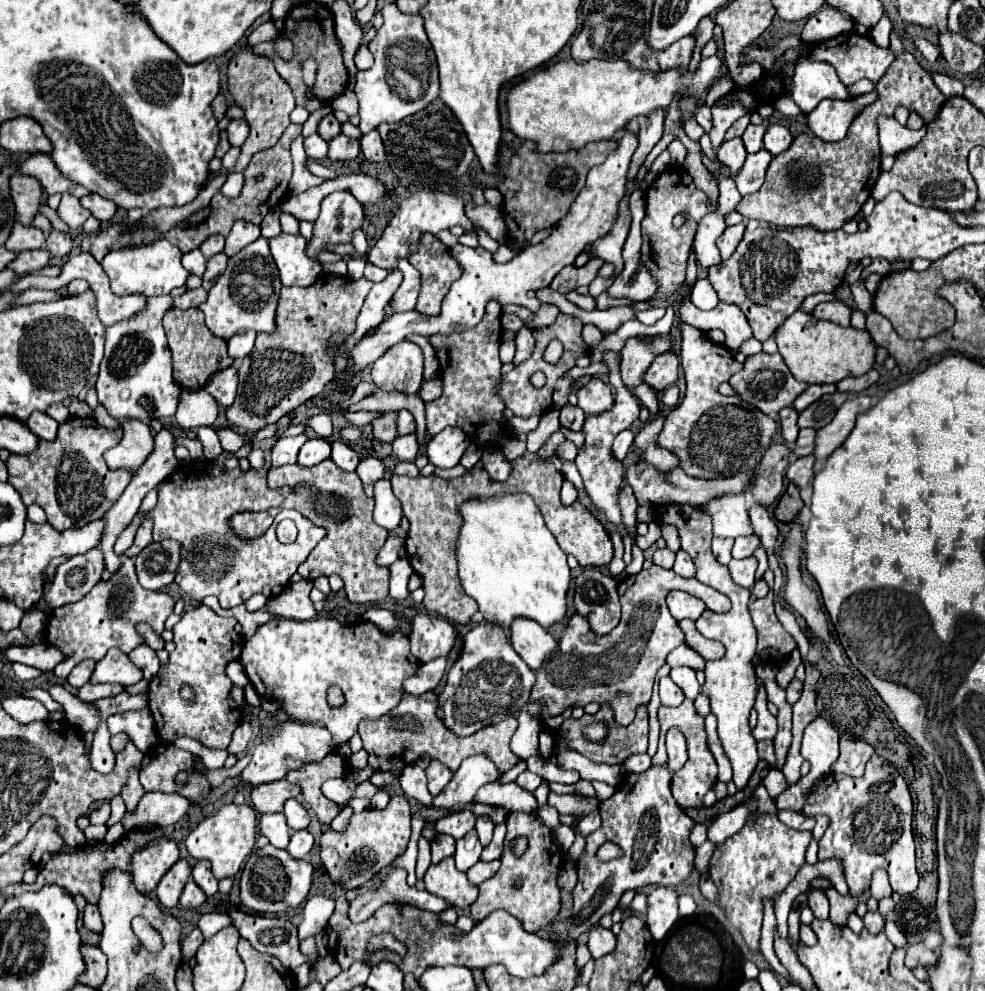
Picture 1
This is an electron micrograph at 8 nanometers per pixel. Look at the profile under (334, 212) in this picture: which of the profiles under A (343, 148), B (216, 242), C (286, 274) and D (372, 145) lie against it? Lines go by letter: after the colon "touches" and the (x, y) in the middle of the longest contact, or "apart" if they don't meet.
A: apart
B: apart
C: touches (308, 255)
D: apart

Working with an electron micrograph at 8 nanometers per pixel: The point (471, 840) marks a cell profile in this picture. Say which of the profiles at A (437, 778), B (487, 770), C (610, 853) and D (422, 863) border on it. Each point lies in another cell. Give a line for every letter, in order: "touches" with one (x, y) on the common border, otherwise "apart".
A: apart
B: apart
C: apart
D: apart

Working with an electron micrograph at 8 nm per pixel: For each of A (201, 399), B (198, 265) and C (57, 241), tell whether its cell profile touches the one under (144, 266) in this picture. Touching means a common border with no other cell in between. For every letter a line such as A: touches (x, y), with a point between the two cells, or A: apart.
A: apart
B: touches (183, 265)
C: apart

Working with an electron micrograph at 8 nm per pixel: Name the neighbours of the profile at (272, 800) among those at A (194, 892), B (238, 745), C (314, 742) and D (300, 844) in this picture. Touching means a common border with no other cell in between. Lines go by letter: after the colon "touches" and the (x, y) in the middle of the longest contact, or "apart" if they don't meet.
A: apart
B: apart
C: touches (267, 782)
D: apart

